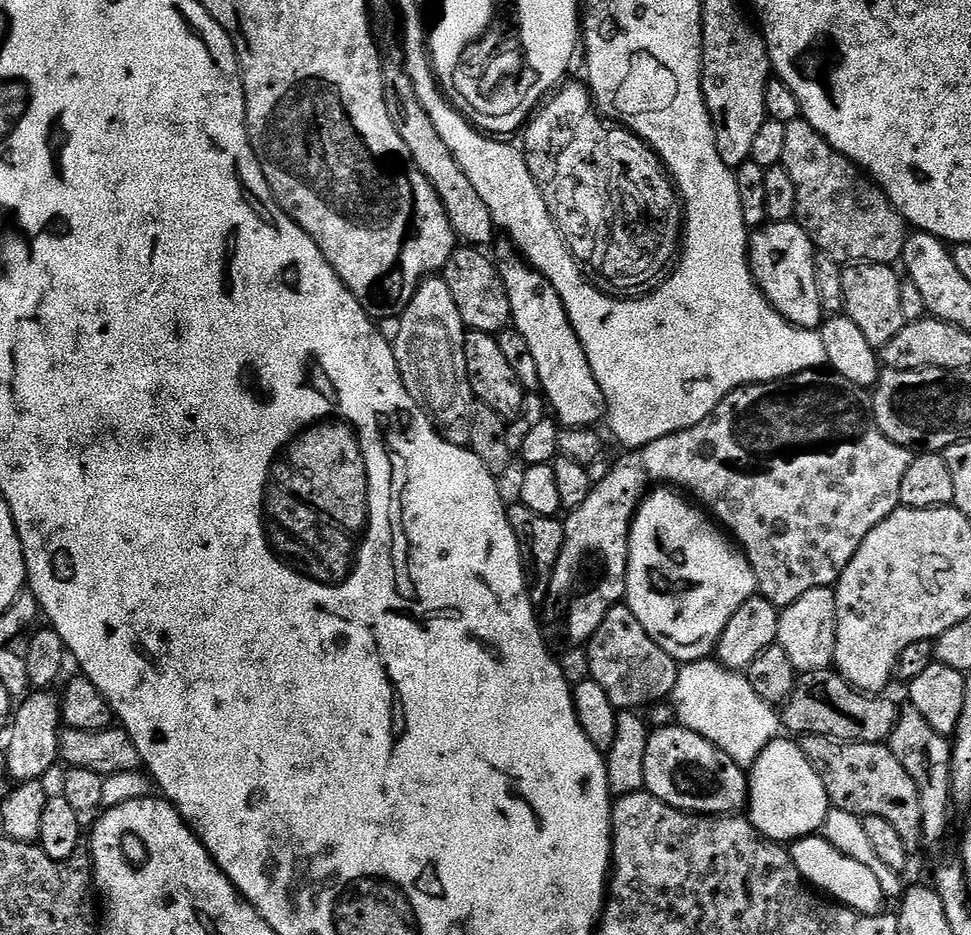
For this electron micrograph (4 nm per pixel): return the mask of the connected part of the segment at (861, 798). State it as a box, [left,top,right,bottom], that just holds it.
[799,736,922,850]

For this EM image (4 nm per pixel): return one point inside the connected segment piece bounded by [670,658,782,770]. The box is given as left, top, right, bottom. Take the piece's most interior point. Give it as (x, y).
(720, 705)

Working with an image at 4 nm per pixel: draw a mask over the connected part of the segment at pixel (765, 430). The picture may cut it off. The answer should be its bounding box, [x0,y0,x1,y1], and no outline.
[542,370,913,649]

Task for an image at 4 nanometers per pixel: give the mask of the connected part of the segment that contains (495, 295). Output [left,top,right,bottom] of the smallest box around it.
[442,246,512,334]

